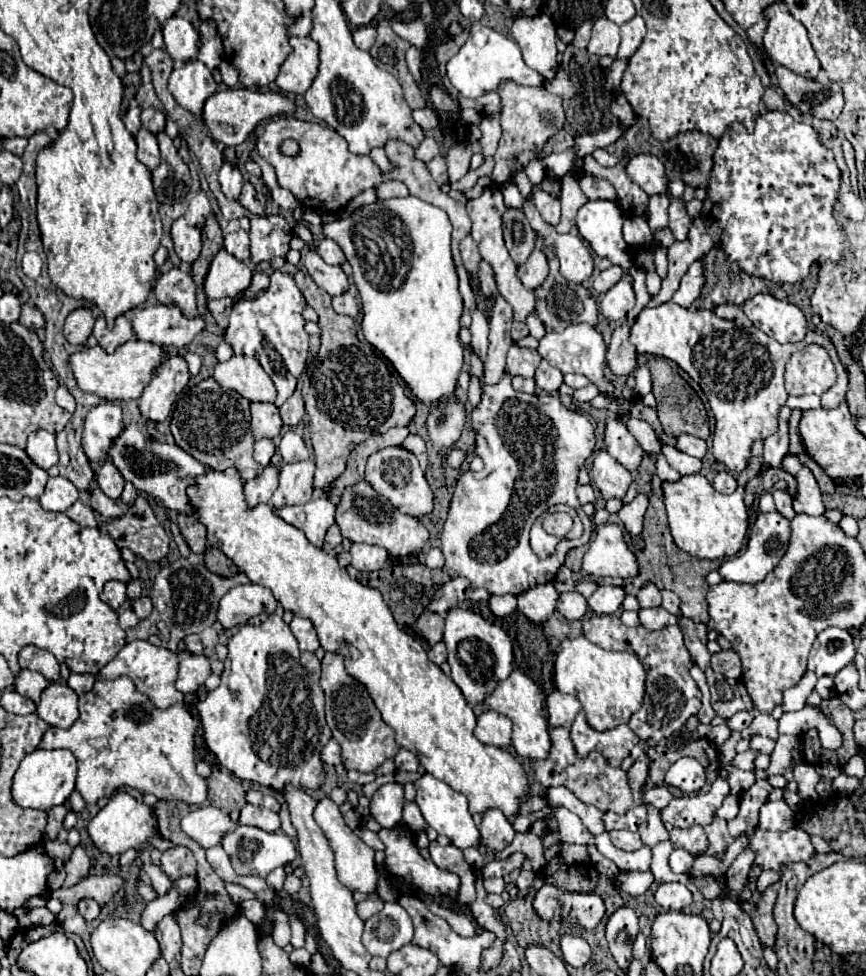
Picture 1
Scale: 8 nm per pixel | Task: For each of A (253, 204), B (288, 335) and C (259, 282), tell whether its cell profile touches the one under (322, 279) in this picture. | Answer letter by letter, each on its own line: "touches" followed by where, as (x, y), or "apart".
A: apart
B: apart
C: apart

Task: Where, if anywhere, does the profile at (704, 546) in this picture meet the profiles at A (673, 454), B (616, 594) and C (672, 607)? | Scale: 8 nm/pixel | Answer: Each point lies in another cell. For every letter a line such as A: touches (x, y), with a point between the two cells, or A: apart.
A: touches (689, 474)
B: apart
C: apart

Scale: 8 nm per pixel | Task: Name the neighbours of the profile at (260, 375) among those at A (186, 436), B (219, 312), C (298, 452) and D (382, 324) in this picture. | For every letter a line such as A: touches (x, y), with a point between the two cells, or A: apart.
A: touches (230, 389)
B: apart
C: apart
D: apart

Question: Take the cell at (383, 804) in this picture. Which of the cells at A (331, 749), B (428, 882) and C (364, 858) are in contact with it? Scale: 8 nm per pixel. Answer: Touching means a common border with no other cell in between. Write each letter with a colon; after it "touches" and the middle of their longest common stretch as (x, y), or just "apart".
A: apart
B: touches (393, 827)
C: apart

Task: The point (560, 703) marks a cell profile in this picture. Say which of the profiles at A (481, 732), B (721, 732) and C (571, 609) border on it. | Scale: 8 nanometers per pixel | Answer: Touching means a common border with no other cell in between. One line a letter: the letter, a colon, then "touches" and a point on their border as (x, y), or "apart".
A: apart
B: apart
C: apart

